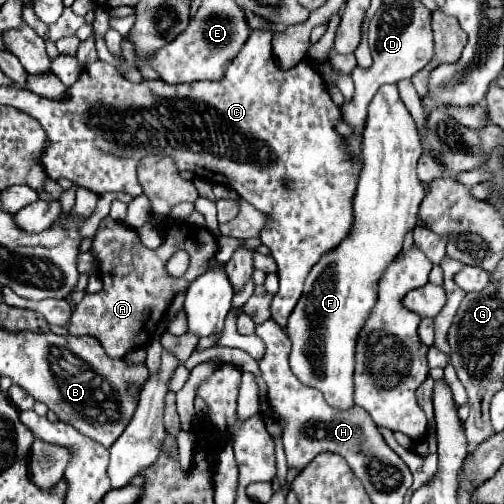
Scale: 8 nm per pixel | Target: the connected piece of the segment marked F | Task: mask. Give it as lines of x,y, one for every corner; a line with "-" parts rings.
385,85
377,91
373,101
369,103
369,115
365,121
363,141
361,141
361,155
363,155
363,173
359,179
357,195
355,195
355,225
345,243
331,253
327,253
309,273
305,281
305,291
293,309
289,323
287,323
287,335
293,343
291,351
291,371
295,377
309,387
315,387
323,393
325,401
339,411
351,409
353,403
353,365
355,365
355,343
361,327
365,325
365,319
369,317
373,303
377,301
377,283
381,279
381,273
389,261
395,259
395,255
403,247
405,233
417,225
417,211
421,205
423,183
417,179
415,167
417,159
421,157
421,143
417,135
417,127
413,117
409,115
407,107
403,105
397,85

